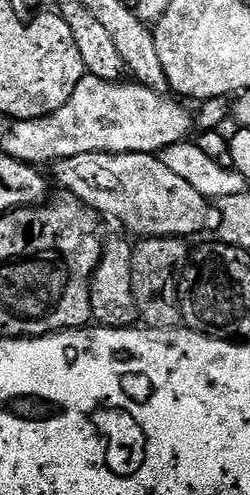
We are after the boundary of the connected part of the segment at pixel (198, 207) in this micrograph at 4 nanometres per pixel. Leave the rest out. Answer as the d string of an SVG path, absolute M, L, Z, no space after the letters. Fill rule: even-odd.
M88 152L80 156L62 158L53 163L53 181L63 186L67 195L80 199L85 206L98 211L107 219L115 218L120 225L132 233L144 238L180 238L189 239L189 234L198 234L210 222L212 214L211 199L205 198L188 180L176 176L169 168L164 168L161 157L152 154L105 154L104 152Z

